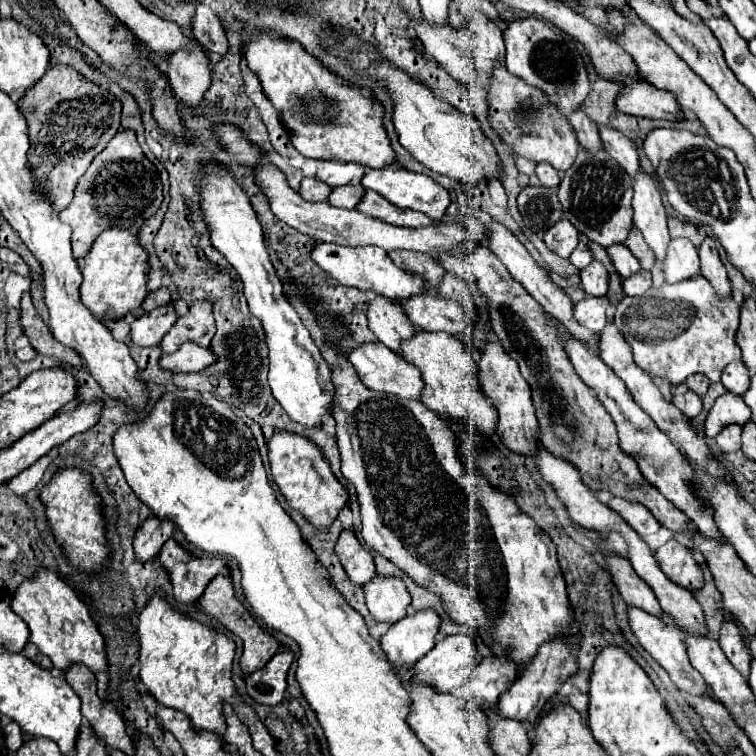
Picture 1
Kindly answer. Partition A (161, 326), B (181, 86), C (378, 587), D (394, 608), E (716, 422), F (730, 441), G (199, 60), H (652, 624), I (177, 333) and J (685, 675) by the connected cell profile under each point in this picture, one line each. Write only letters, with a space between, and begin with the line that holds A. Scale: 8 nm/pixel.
A
B G
C D
E
F
H J
I

